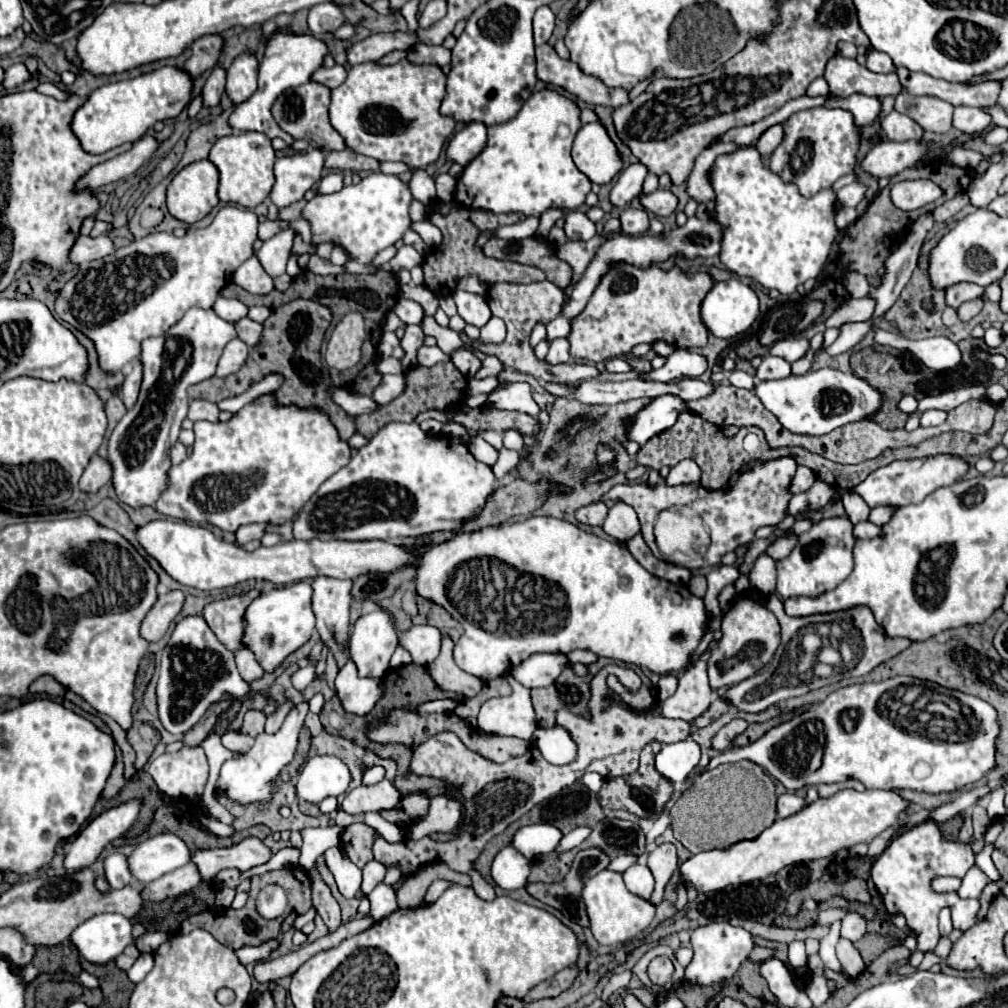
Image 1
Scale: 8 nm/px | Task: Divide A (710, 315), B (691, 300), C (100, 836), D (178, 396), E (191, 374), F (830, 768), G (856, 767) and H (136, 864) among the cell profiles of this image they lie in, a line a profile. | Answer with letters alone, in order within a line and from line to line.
A
B
C
D E
F G
H

